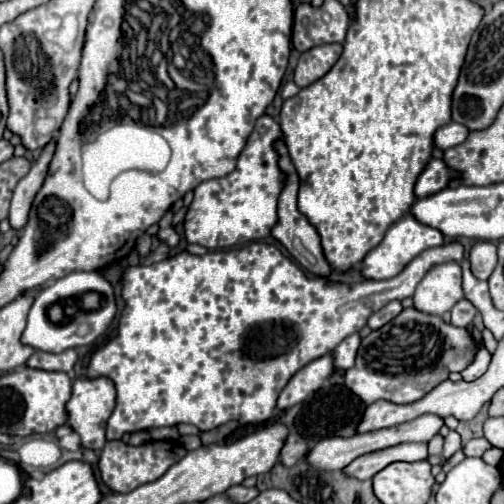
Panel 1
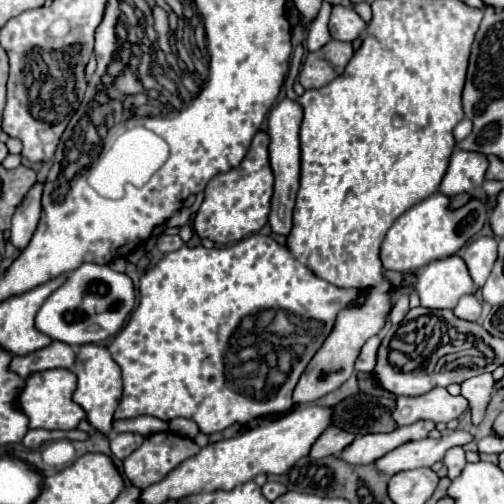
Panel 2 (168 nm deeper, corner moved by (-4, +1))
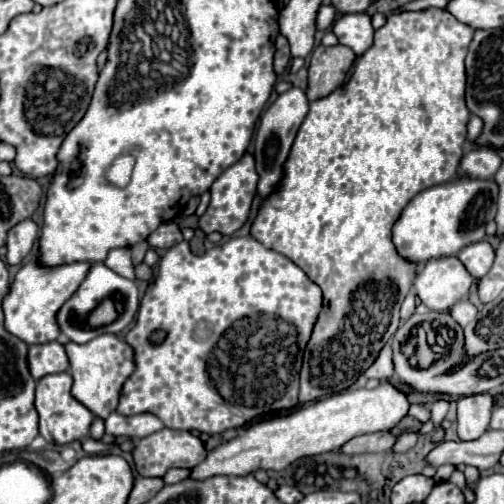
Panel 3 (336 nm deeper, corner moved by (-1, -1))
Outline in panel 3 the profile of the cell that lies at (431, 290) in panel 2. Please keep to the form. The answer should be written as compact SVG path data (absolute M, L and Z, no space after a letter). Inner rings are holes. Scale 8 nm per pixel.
M438 257L426 261L414 281L414 289L426 307L442 311L466 297L472 283L474 277L468 275L458 257Z

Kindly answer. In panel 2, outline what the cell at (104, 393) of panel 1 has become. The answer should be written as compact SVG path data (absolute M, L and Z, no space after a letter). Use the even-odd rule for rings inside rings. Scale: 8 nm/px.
M85 345L81 347L75 359L75 375L77 375L77 389L73 393L73 401L83 407L87 413L87 421L105 437L113 431L113 413L121 399L121 369L111 359L109 351L101 345Z

